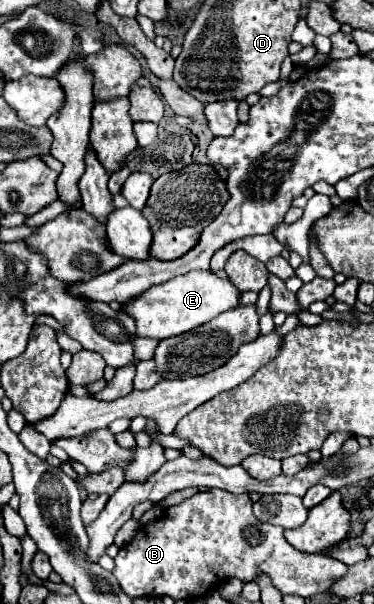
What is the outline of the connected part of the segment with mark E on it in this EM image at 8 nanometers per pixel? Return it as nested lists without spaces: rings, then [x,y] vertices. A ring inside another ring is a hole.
[[[207,270],[207,272],[189,272],[165,284],[159,284],[157,288],[151,288],[149,292],[125,304],[125,312],[135,318],[137,336],[163,340],[189,332],[213,320],[221,312],[235,308],[239,300],[241,300],[241,292],[227,278],[225,280],[217,278],[211,270]]]

